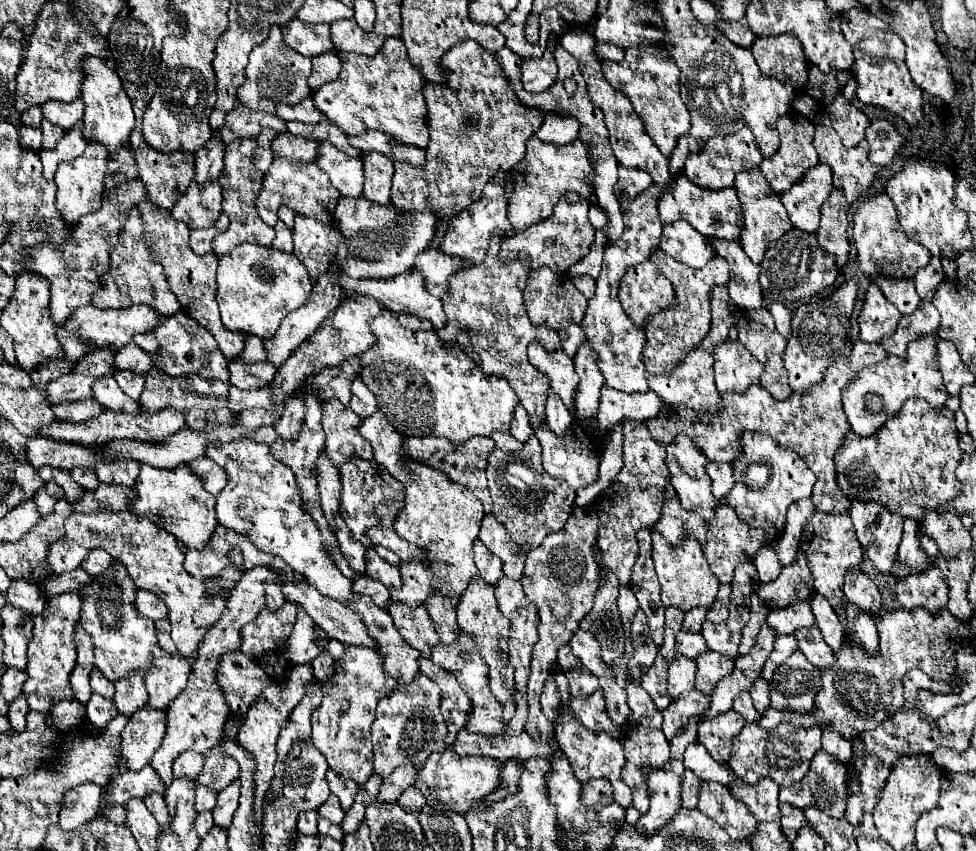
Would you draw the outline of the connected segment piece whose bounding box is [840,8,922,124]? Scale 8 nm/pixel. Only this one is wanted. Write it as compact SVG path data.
M850 8L850 12L842 12L840 28L844 38L854 48L854 66L852 72L856 74L856 96L862 104L882 106L884 110L904 118L908 124L918 124L922 120L922 90L912 82L906 62L904 62L904 44L892 32L892 28L878 20L878 16Z

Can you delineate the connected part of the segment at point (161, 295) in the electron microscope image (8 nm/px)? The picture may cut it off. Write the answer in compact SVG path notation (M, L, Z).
M138 208L130 210L120 240L110 252L110 270L106 272L100 290L92 296L92 306L96 308L128 308L134 304L152 306L160 316L172 316L180 310L178 298L168 288L162 266L152 262L150 258L150 252L144 242L144 230Z

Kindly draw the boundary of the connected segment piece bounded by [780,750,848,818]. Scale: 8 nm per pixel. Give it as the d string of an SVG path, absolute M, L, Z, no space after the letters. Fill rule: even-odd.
M818 750L816 756L812 758L808 774L800 782L796 782L788 788L780 788L780 802L786 802L786 804L790 804L794 808L802 808L802 810L808 806L816 806L818 810L826 812L832 818L844 818L846 796L848 796L844 780L846 780L846 768L842 764L838 764L836 758L830 756L828 752Z

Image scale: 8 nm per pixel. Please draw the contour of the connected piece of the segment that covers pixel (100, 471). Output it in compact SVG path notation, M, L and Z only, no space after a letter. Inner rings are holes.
M114 460L114 464L98 464L94 472L100 482L134 486L138 478L138 462L136 460Z

